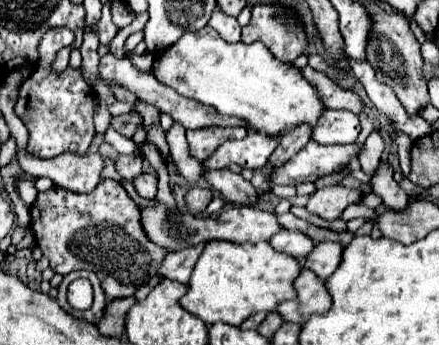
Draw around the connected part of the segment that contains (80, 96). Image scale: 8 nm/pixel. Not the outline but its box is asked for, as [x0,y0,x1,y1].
[16,27,94,159]

